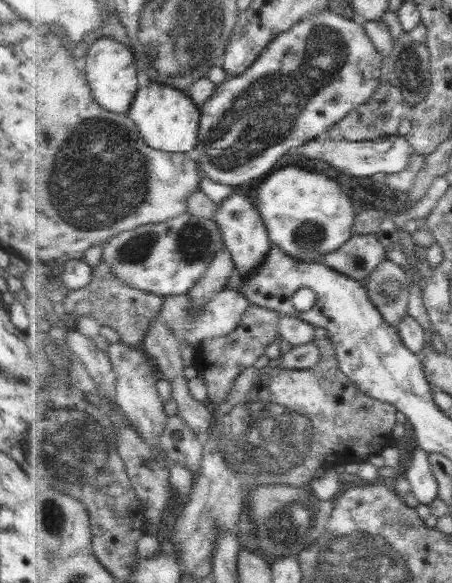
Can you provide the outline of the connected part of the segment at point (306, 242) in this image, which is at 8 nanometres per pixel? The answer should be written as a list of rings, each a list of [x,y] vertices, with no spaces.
[[[288,166],[276,172],[262,184],[257,196],[257,205],[268,225],[272,242],[300,262],[321,261],[327,254],[341,250],[355,235],[358,214],[352,198],[344,192],[340,182],[332,180],[328,174],[322,172],[310,172],[300,166]]]

